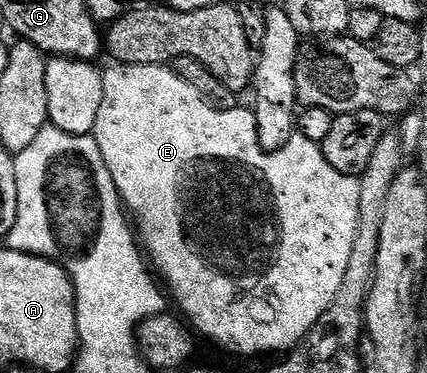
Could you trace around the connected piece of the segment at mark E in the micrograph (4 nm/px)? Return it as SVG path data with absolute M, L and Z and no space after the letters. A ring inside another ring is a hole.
M114 63L111 64L111 66L110 70L106 69L102 74L103 98L100 102L100 111L97 112L92 136L96 139L96 143L100 147L100 155L104 155L104 163L108 163L108 171L112 171L112 179L116 183L118 194L122 197L122 204L128 210L129 216L136 226L136 233L140 238L141 248L144 250L149 264L156 270L156 273L156 268L158 268L159 274L157 273L157 276L161 278L164 285L164 280L166 280L167 286L165 285L165 288L168 290L168 293L168 288L170 288L171 294L169 293L169 296L172 298L172 301L172 296L174 296L175 303L182 308L182 310L180 310L181 316L185 318L199 334L202 332L208 340L215 341L220 348L227 349L230 353L239 353L242 357L254 357L257 353L278 353L277 355L282 355L296 348L297 345L301 345L302 342L306 340L307 335L313 331L314 324L324 315L324 311L328 311L332 299L336 299L336 291L340 291L340 283L344 283L344 271L348 271L348 258L352 256L352 243L356 243L356 227L360 219L359 178L349 177L340 171L336 171L336 167L332 167L332 163L328 163L328 159L323 155L321 144L301 135L290 137L288 143L284 143L284 147L280 147L274 153L266 153L258 142L258 124L256 123L253 112L251 112L249 108L217 109L216 107L212 107L198 94L196 87L184 83L184 79L180 79L180 75L176 75L170 65L119 65Z

